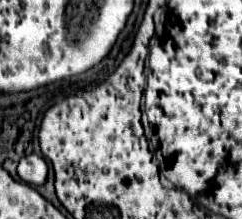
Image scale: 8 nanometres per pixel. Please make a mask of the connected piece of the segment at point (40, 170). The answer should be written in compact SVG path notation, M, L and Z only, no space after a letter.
M33 153L33 155L27 155L19 161L17 173L29 185L43 185L47 179L47 163L43 157Z

